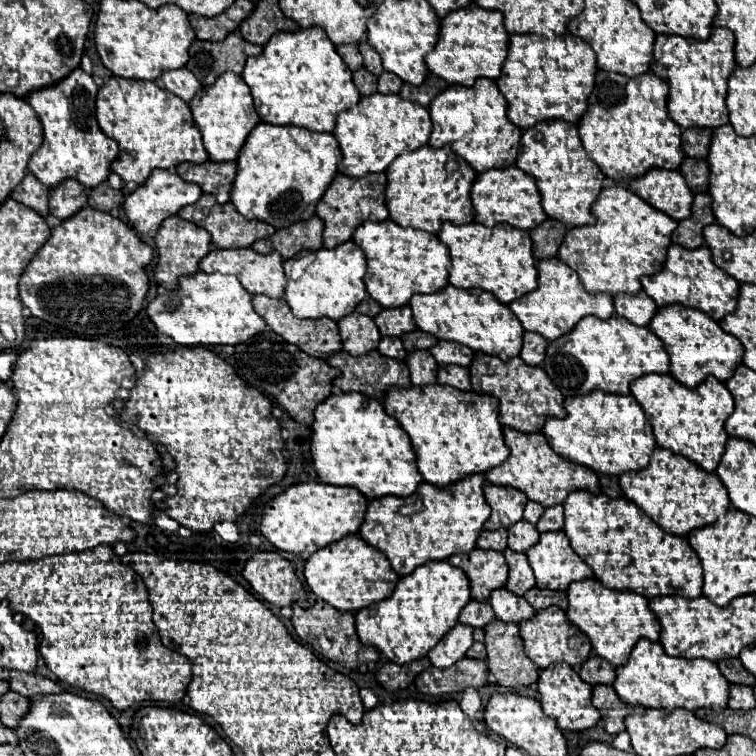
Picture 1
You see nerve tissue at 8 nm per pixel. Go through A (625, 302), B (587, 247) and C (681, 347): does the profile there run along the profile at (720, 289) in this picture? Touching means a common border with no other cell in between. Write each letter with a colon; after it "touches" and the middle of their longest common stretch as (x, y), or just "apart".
A: touches (650, 297)
B: touches (658, 270)
C: touches (691, 307)

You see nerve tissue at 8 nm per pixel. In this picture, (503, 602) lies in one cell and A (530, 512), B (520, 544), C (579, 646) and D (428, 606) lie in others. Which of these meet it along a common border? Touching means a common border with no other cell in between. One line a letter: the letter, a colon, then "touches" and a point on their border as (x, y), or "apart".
A: apart
B: apart
C: touches (528, 619)
D: apart

